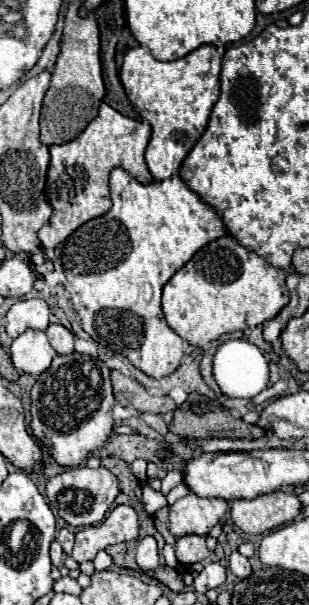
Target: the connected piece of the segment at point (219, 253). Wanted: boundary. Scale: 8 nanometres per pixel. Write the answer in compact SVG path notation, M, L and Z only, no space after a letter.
M221 236L203 246L165 286L163 286L163 314L167 324L191 346L205 346L217 340L221 334L245 330L263 324L279 314L289 302L289 294L279 282L279 270L267 260L257 256L253 250L243 248L233 236Z

